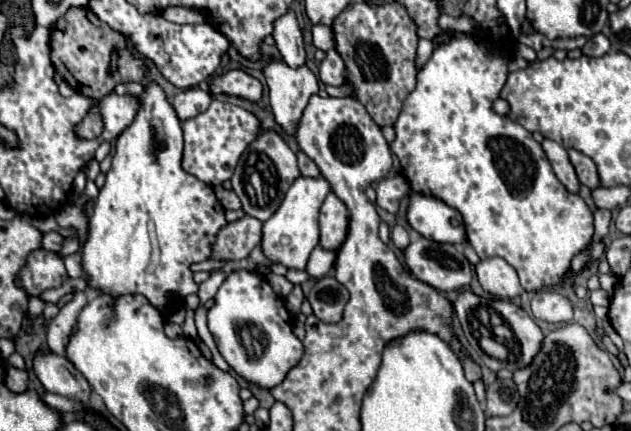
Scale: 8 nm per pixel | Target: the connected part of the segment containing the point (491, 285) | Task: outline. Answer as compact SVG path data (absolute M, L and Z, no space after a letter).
M497 256L485 258L475 266L475 272L481 286L493 296L515 298L523 292L523 286L519 282L515 268L507 264L503 258L497 258Z

